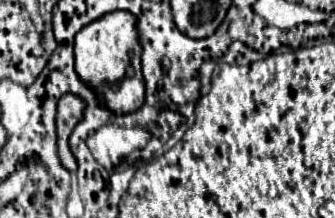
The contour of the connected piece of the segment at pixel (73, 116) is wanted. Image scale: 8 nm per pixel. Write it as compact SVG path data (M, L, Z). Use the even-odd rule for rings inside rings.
M63 95L57 105L57 153L67 171L77 171L77 161L69 149L69 135L79 121L83 121L85 103L77 95Z

